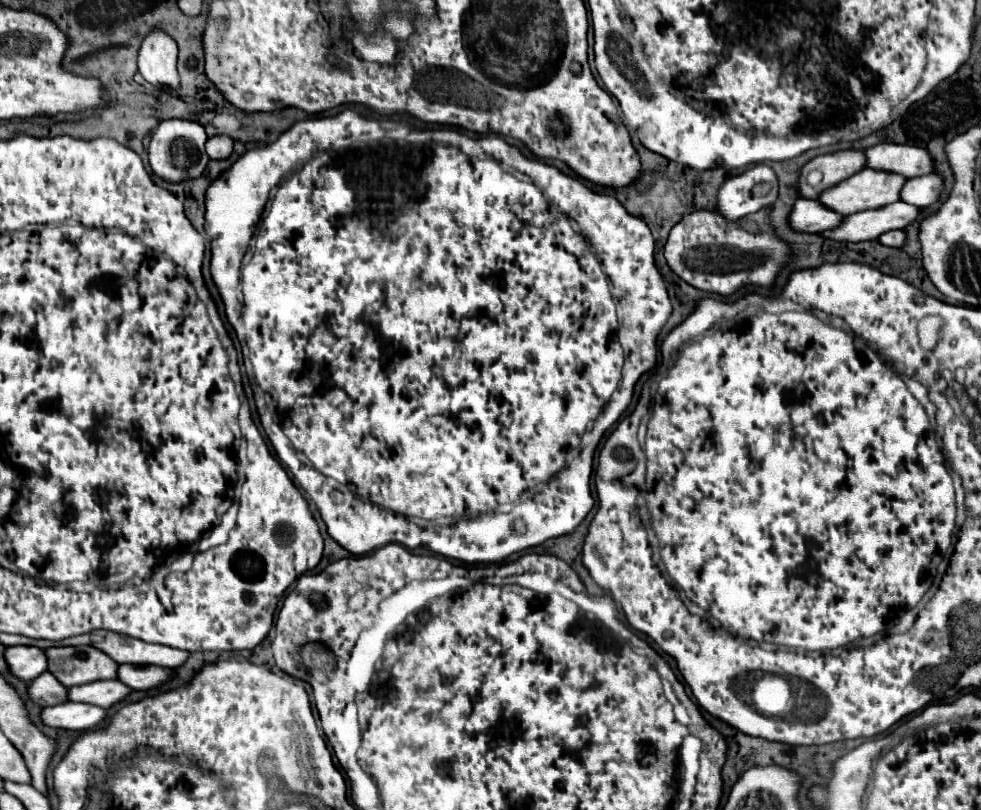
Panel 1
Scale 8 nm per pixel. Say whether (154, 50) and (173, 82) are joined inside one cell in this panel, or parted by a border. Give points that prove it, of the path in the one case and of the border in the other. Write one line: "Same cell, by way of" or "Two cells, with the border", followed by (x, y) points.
Same cell, by way of (161, 68)

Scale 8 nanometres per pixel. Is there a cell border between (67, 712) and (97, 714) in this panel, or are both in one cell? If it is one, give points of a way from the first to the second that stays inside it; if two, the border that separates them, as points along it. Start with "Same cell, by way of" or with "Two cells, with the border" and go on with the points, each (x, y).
Same cell, by way of (67, 716)

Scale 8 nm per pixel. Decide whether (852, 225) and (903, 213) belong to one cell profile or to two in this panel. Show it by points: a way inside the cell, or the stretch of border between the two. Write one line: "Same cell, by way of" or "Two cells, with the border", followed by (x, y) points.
Same cell, by way of (884, 217)

